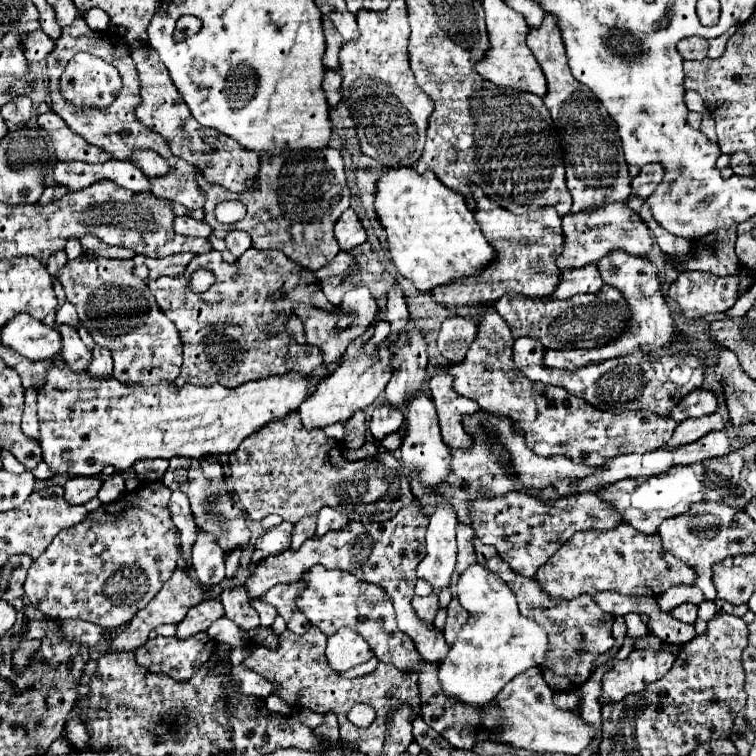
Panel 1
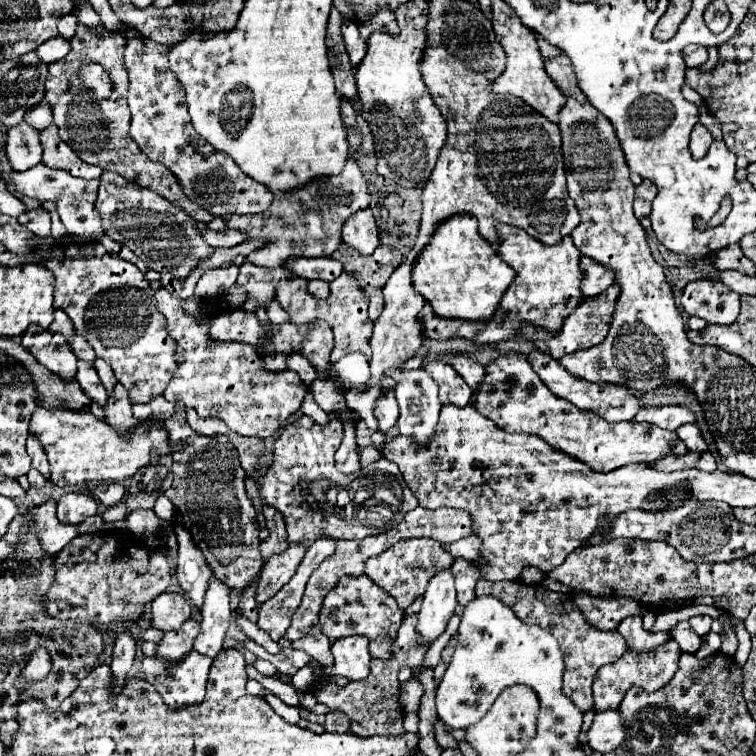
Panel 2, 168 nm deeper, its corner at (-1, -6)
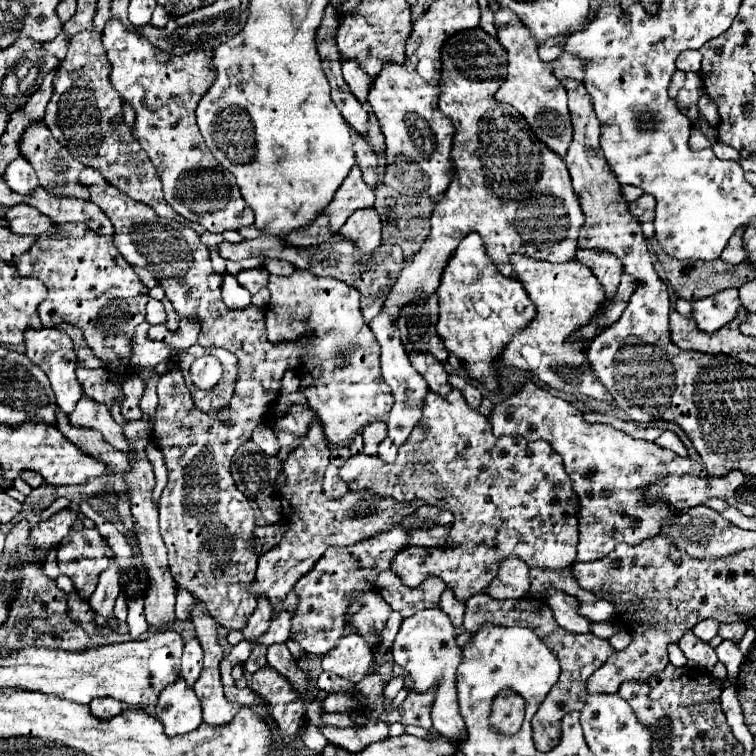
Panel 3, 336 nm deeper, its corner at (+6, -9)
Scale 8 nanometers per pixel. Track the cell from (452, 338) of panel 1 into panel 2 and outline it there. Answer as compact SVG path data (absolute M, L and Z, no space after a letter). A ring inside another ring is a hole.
M454 355L450 357L450 365L454 371L476 391L484 381L484 367L472 359L472 355Z

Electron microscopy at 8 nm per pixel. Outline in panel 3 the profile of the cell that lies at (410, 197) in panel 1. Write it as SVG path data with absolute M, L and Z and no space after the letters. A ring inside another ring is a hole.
M469 232L463 236L457 250L451 254L447 266L443 268L437 298L439 320L435 328L443 338L447 350L465 362L471 378L477 378L485 384L485 388L495 390L495 358L501 354L501 348L507 344L507 340L523 326L527 326L531 316L535 316L535 306L531 304L525 288L515 276L503 276L485 254L479 234Z

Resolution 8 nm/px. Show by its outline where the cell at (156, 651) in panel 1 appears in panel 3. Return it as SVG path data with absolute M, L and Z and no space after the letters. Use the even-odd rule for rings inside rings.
M181 676L159 692L155 714L165 724L167 736L187 734L203 722L199 700L193 688Z

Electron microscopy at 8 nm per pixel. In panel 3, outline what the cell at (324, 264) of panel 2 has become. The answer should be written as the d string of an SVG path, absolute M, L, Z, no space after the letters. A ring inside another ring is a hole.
M267 260L265 270L269 274L277 274L277 276L291 276L291 272L295 272L295 266L285 260Z

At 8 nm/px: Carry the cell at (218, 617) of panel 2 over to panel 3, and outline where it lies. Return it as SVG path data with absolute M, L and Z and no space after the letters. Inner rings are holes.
M191 638L185 642L183 648L183 664L181 664L181 676L187 680L187 684L195 684L199 678L199 672L203 668L203 648L197 638Z

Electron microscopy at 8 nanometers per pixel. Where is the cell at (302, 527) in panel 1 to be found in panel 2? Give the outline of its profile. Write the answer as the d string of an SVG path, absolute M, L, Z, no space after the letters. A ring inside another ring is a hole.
M290 545L288 551L276 553L264 563L260 581L256 585L256 605L258 607L266 603L272 595L276 595L292 579L304 553L306 553L304 545Z

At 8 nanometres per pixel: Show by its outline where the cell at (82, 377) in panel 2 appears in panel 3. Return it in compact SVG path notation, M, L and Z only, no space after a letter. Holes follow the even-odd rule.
M87 394L79 398L79 404L75 406L75 412L71 412L69 418L71 418L71 424L75 426L97 428L113 448L121 452L129 450L129 444L121 434L121 426L111 418L109 408L103 404L95 404L95 400L91 400Z

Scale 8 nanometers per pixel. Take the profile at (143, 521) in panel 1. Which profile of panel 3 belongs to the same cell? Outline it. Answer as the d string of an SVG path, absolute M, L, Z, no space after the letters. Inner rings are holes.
M111 698L93 700L89 706L91 706L93 716L97 716L97 718L101 718L101 720L113 718L113 716L117 716L117 714L123 710L123 704L119 704L119 700L111 700Z

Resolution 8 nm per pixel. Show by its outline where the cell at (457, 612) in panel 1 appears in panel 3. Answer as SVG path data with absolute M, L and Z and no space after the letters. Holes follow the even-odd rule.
M435 688L425 692L409 692L405 702L399 706L399 712L383 712L381 718L385 722L401 722L415 724L421 728L431 728L431 700L435 696Z

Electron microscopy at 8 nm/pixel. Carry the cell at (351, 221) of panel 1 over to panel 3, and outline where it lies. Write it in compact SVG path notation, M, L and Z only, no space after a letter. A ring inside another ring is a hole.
M373 208L357 210L347 218L339 234L341 238L351 240L363 254L371 254L381 244L381 220Z

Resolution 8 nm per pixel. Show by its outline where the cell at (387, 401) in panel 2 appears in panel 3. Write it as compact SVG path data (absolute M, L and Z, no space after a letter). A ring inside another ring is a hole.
M295 270L291 276L269 276L269 292L271 300L265 306L265 318L267 318L267 338L271 342L281 340L295 340L299 334L305 334L307 330L315 330L315 344L311 346L305 364L301 364L299 374L301 378L301 392L305 394L309 408L317 412L317 416L325 424L327 440L338 444L351 438L359 428L367 426L375 420L385 420L393 396L387 384L381 378L379 370L379 344L375 336L371 336L371 328L365 324L361 310L359 310L359 292L353 286L347 286L341 280L335 278L317 278L311 272Z

